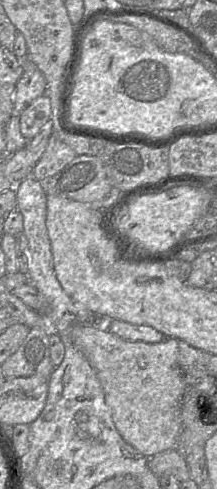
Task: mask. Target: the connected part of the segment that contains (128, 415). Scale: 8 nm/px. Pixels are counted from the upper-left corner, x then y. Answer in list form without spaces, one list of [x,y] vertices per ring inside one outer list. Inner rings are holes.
[[[75,324],[71,339],[95,370],[123,439],[147,458],[176,449],[184,395],[178,340],[167,337],[159,343],[130,342],[93,324]]]

